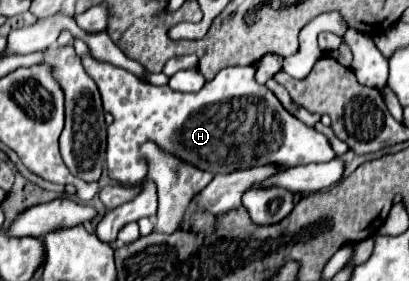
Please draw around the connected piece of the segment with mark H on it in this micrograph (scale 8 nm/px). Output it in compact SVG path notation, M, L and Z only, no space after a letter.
M92 56L84 58L82 64L86 72L90 74L90 78L100 88L104 110L114 116L114 122L108 126L106 162L108 162L108 176L120 184L134 186L148 178L148 162L140 158L140 146L144 142L156 142L160 150L168 150L168 154L176 154L176 158L180 158L182 162L188 162L196 166L198 170L204 170L210 174L230 174L236 170L248 170L248 168L266 166L266 164L292 168L292 166L310 164L310 162L330 162L336 156L324 134L316 132L314 128L306 126L296 116L292 116L280 104L280 100L274 96L272 90L268 90L262 84L256 84L254 66L224 68L216 74L214 80L206 82L200 92L184 94L184 92L174 92L168 86L144 84L140 78L136 78L128 70L100 62Z

